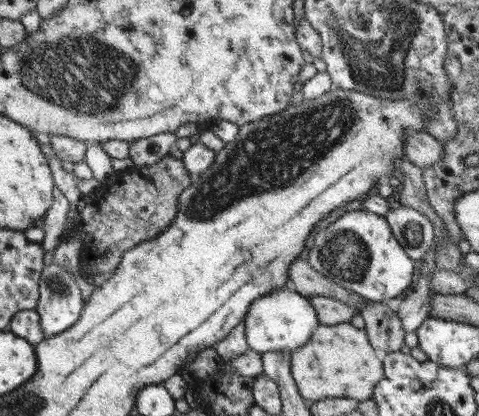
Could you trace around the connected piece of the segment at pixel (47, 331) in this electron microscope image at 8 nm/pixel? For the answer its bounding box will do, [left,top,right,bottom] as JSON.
[34,262,83,338]

